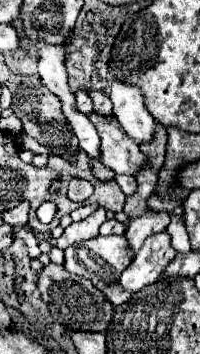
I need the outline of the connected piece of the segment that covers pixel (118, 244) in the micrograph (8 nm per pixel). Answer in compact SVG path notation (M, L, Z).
M99 235L95 239L89 239L89 241L83 241L79 245L71 245L69 249L65 249L65 269L73 275L89 279L97 289L101 289L101 293L113 305L123 305L131 297L131 293L119 285L119 275L131 265L131 261L133 261L133 251L129 249L125 235L121 237L117 235L101 237Z

